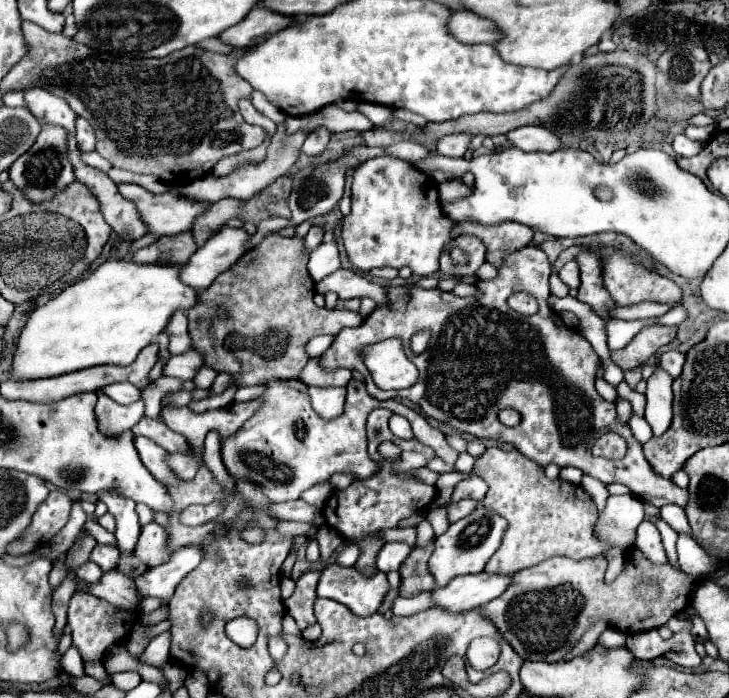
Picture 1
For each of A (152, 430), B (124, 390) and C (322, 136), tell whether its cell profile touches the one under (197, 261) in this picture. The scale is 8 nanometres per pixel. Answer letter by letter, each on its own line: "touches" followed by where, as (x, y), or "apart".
A: apart
B: apart
C: apart

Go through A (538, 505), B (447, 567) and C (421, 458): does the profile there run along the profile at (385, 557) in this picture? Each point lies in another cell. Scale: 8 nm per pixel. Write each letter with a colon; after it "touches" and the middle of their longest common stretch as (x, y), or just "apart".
A: apart
B: apart
C: touches (375, 559)

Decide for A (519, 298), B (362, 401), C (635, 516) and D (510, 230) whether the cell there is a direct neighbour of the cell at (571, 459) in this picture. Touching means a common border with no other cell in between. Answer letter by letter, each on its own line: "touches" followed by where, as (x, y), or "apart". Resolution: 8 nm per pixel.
A: touches (517, 311)
B: touches (374, 396)
C: touches (637, 496)
D: touches (511, 252)

